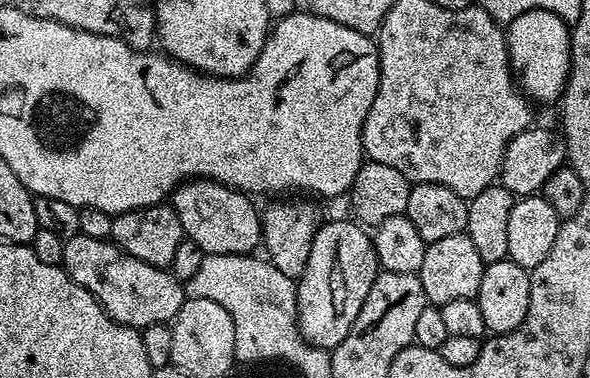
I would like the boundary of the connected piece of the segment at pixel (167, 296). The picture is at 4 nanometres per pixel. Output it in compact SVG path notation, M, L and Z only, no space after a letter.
M82 234L65 241L63 258L60 265L76 284L83 286L101 304L101 309L115 322L125 324L128 328L138 330L152 324L169 324L176 318L177 312L185 304L187 288L182 281L176 280L168 268L156 268L147 262L139 262L139 258L131 258L112 239L87 237Z

